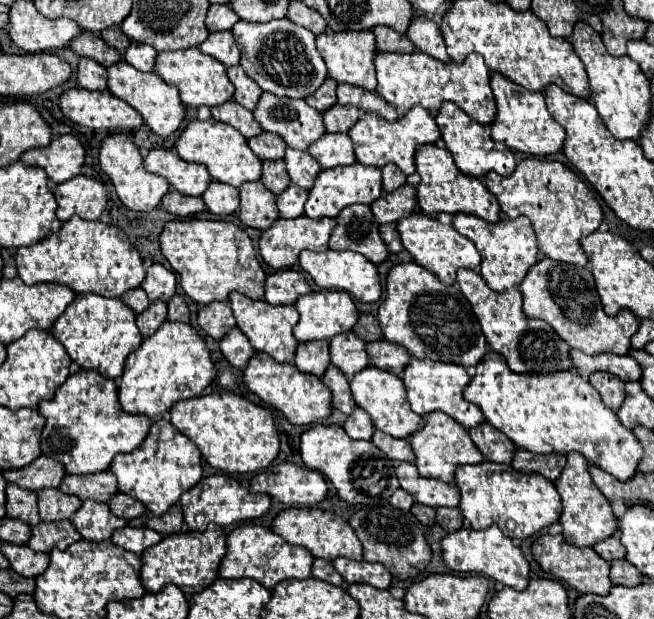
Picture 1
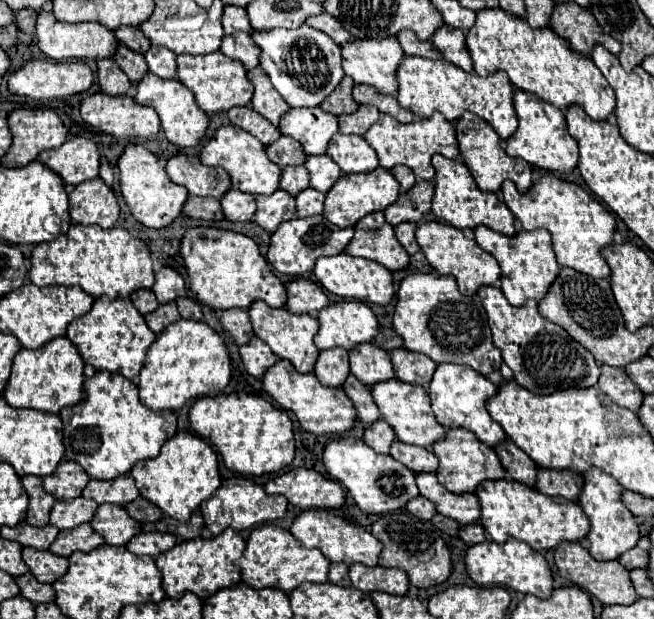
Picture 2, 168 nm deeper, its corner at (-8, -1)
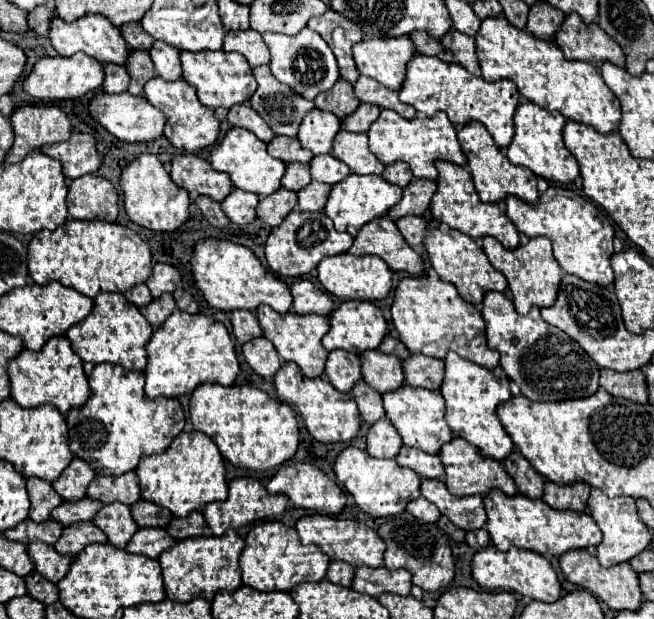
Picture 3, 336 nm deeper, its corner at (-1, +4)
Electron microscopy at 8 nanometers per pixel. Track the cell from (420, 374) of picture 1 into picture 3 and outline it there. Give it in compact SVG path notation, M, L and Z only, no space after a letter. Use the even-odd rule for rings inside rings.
M450 351L444 359L444 379L440 385L440 395L446 401L446 423L450 425L454 435L460 435L468 443L480 447L480 453L484 457L492 457L502 461L510 455L514 445L510 443L508 433L500 425L496 417L496 405L504 403L512 397L508 387L508 377L496 377L492 371L474 365L470 361L464 361L454 351Z

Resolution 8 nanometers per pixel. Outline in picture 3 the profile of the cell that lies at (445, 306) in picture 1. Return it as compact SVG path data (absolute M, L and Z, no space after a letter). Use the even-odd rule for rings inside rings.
M404 277L394 291L394 303L390 307L392 323L398 331L400 341L410 349L410 353L422 353L428 357L444 359L446 351L456 351L462 359L482 365L486 369L496 369L500 353L486 345L484 321L480 309L464 301L452 283L442 279Z

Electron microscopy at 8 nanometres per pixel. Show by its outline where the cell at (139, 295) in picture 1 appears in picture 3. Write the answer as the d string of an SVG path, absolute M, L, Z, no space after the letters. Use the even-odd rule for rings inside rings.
M134 285L132 289L128 289L126 293L126 299L130 303L134 303L136 307L142 307L142 305L148 305L152 301L152 295L150 295L150 289L146 285Z

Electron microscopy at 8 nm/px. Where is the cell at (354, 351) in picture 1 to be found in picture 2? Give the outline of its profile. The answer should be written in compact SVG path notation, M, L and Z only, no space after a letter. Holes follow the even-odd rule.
M375 344L355 346L349 352L349 362L351 362L351 374L357 376L367 386L395 378L389 352L381 350Z

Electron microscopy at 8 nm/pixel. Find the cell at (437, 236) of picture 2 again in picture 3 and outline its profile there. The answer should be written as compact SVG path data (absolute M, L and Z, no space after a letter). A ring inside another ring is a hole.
M436 227L436 229L428 231L428 235L424 237L424 249L428 253L428 259L434 267L434 271L440 275L440 279L454 283L458 287L460 297L470 303L480 303L486 291L504 291L506 289L504 275L490 265L482 247L464 233L458 233L454 229L448 229L448 233L442 233Z

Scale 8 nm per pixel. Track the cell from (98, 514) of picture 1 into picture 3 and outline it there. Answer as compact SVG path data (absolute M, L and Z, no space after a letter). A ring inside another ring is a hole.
M124 503L102 505L102 509L98 511L92 523L106 533L108 543L112 543L114 547L122 547L122 549L126 547L126 543L138 529L138 525L134 523L130 515L130 507L126 507Z

